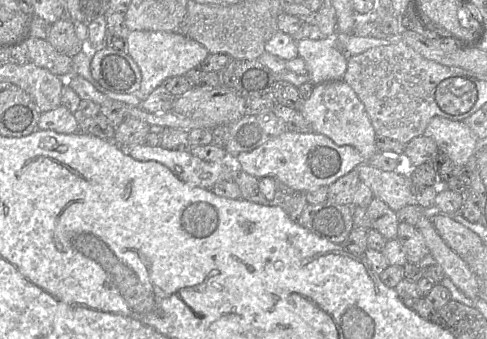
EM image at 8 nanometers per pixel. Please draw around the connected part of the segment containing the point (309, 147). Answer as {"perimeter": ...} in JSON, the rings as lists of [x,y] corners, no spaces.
{"perimeter":[[[288,130],[252,151],[237,154],[235,158],[241,170],[247,174],[257,178],[274,177],[291,189],[302,192],[329,186],[364,162],[383,171],[397,171],[404,166],[404,160],[394,153],[377,152],[365,161],[354,147],[339,146],[325,135],[315,132],[296,133]]]}

